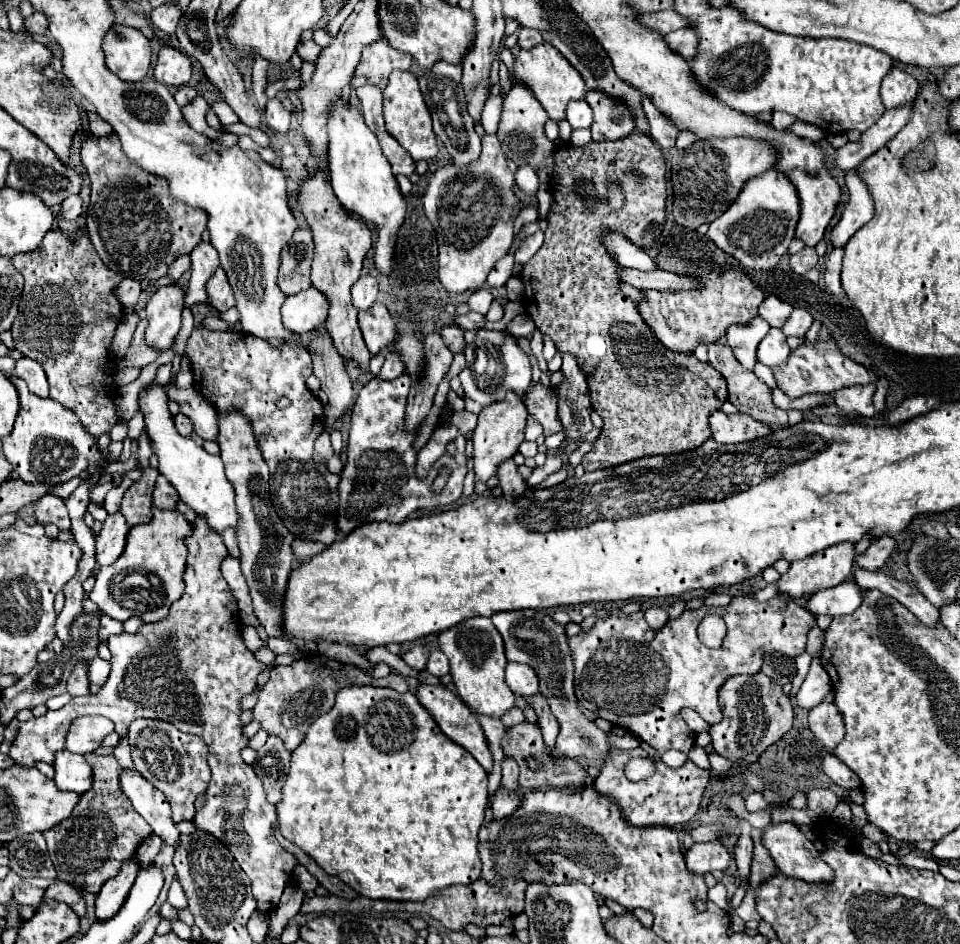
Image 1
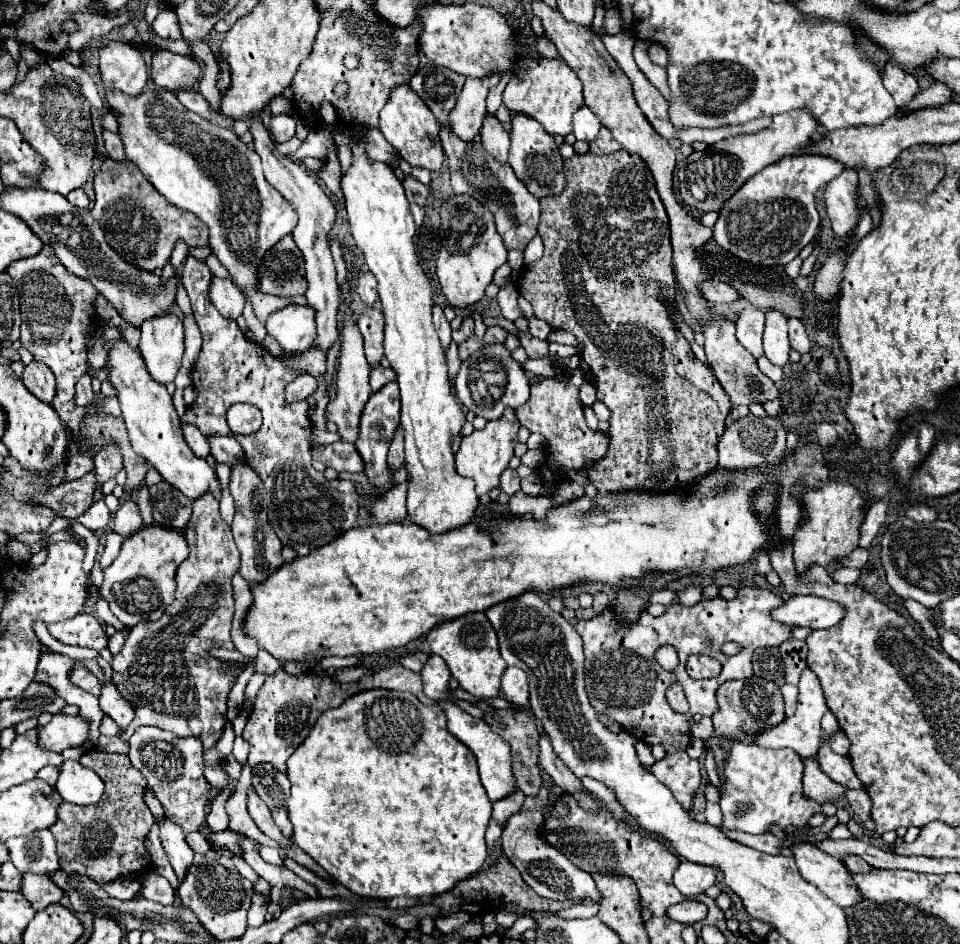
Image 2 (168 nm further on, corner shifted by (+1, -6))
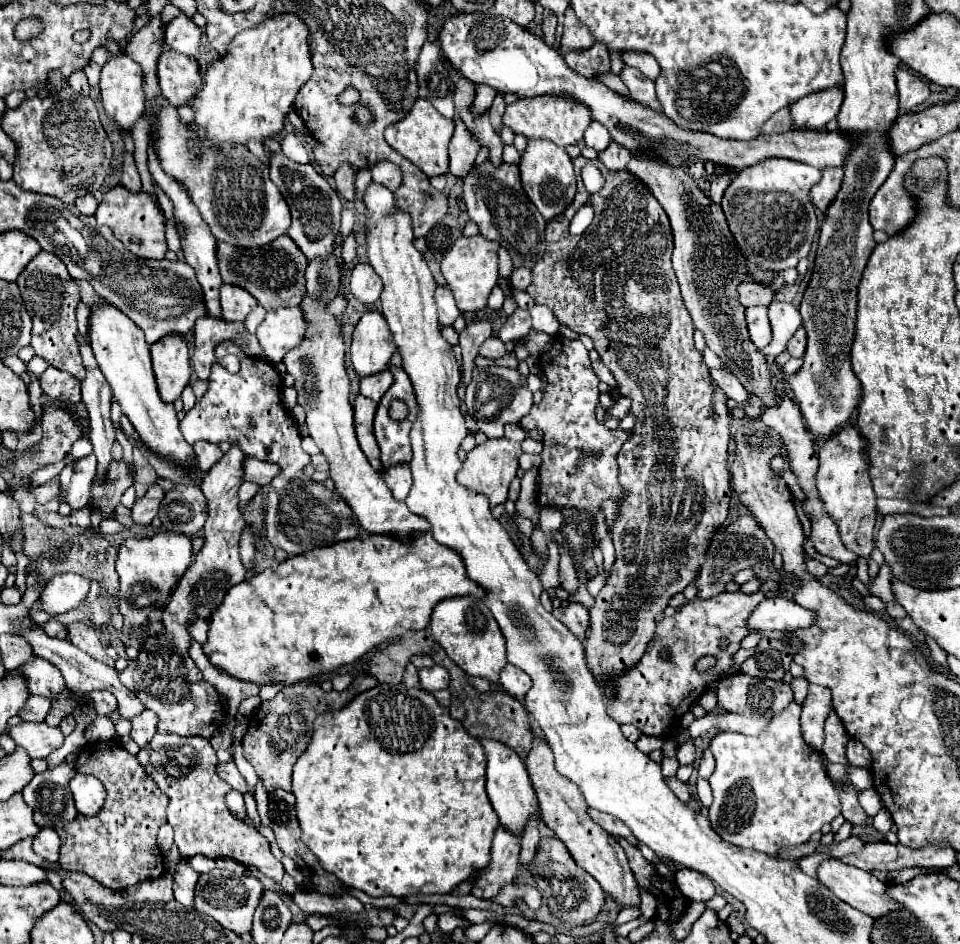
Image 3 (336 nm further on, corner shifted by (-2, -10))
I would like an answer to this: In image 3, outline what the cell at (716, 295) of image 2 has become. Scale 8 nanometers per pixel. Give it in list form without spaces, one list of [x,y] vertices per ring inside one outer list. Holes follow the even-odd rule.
[[[750,281],[750,283],[742,283],[738,287],[738,295],[740,295],[740,303],[744,307],[750,307],[750,305],[770,305],[774,295],[776,295],[776,291],[770,285]]]

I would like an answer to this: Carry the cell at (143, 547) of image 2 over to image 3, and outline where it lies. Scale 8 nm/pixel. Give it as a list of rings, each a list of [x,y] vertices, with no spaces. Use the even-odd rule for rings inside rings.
[[[156,533],[146,539],[128,537],[116,559],[116,571],[120,575],[120,613],[124,617],[124,627],[142,625],[150,613],[164,607],[172,587],[180,581],[192,563],[192,543],[186,535]]]

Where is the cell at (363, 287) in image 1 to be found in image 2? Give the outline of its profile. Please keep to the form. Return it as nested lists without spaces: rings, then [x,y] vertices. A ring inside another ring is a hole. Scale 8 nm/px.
[[[365,271],[365,273],[359,273],[357,275],[357,293],[361,297],[361,301],[367,305],[367,307],[373,307],[375,301],[377,301],[377,281],[373,277],[373,273]]]

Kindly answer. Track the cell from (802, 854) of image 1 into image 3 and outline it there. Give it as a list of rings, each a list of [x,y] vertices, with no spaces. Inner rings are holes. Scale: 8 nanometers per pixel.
[[[838,859],[824,861],[818,867],[818,879],[842,901],[868,915],[886,917],[900,909],[892,897],[888,897],[886,883],[854,865],[846,865]]]

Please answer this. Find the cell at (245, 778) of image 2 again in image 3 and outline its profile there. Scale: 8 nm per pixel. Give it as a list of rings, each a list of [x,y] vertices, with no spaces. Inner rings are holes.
[[[230,791],[230,793],[226,795],[226,803],[228,803],[228,807],[230,807],[230,811],[232,811],[234,815],[238,815],[238,817],[244,819],[246,807],[244,807],[244,799],[242,799],[242,793],[240,793],[240,791]]]

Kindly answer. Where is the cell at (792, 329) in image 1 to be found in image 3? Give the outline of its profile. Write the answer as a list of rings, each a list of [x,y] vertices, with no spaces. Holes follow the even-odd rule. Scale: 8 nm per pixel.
[[[800,327],[796,333],[794,333],[794,337],[788,341],[788,345],[786,345],[786,351],[792,355],[792,357],[802,357],[804,355],[804,351],[806,351],[806,331],[804,331],[804,327]]]

